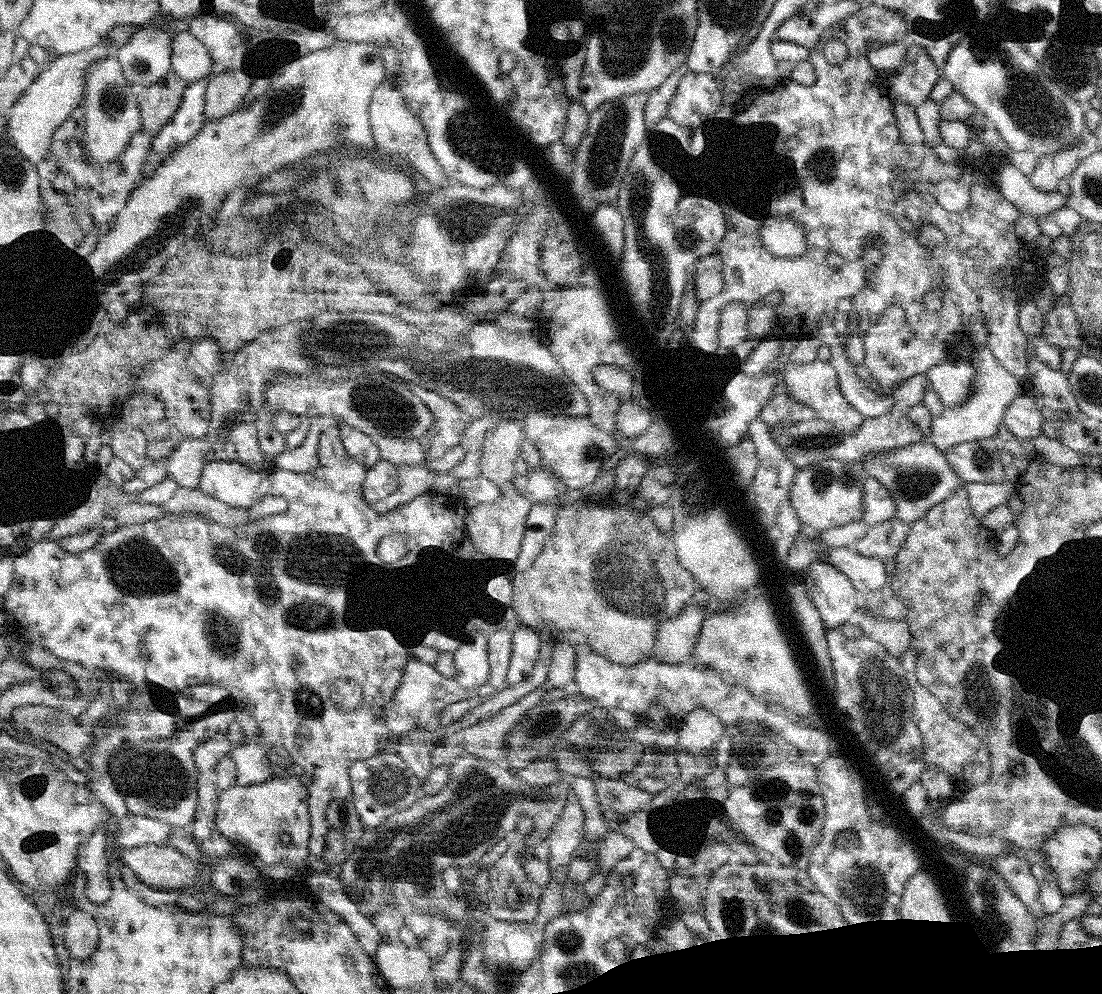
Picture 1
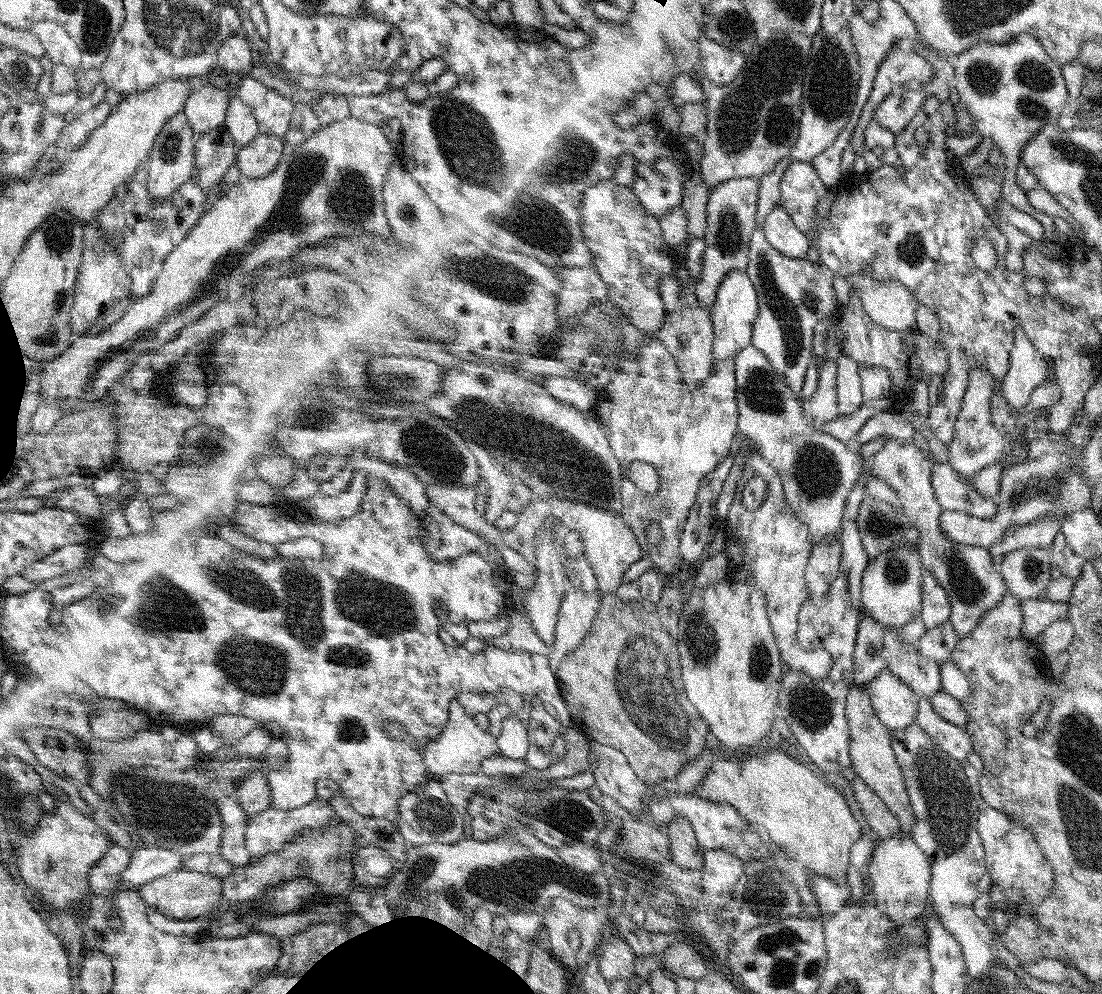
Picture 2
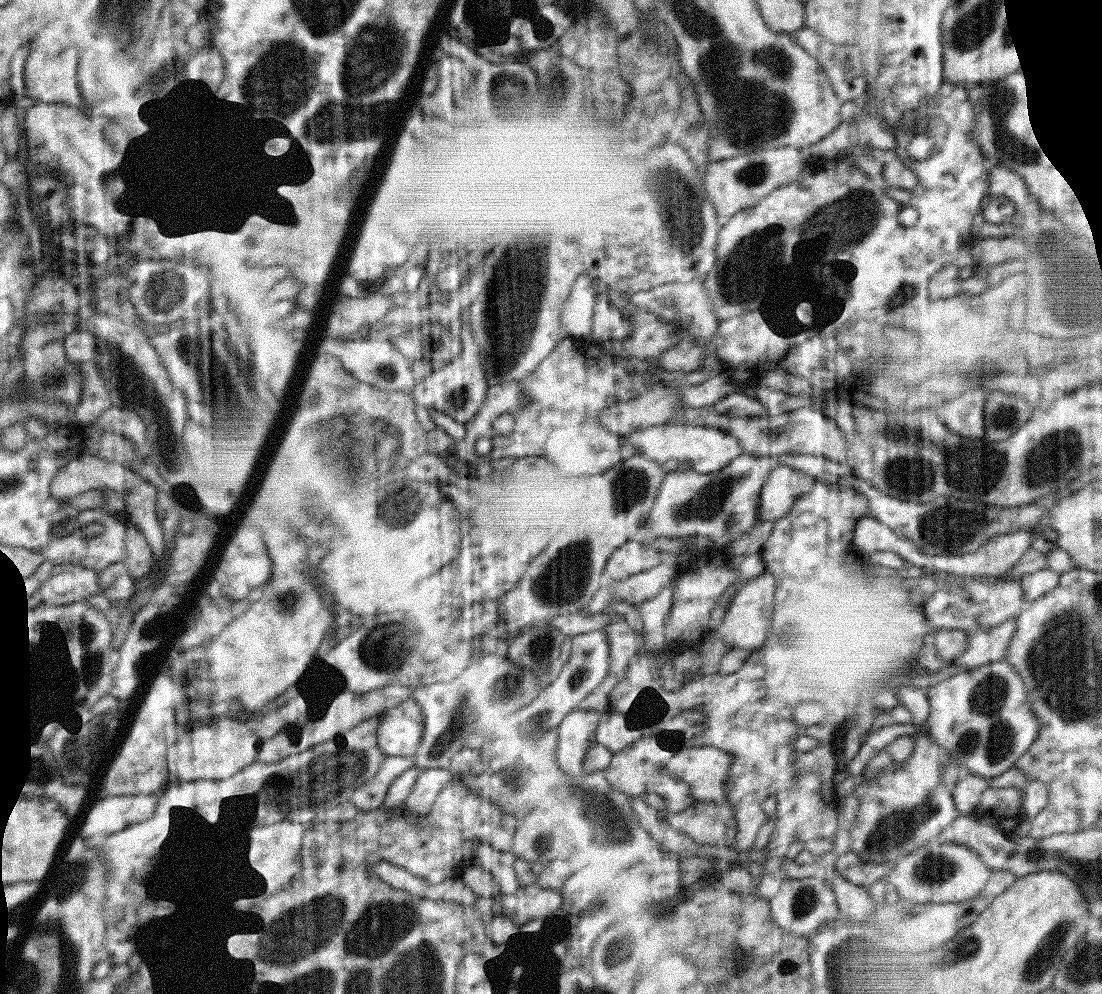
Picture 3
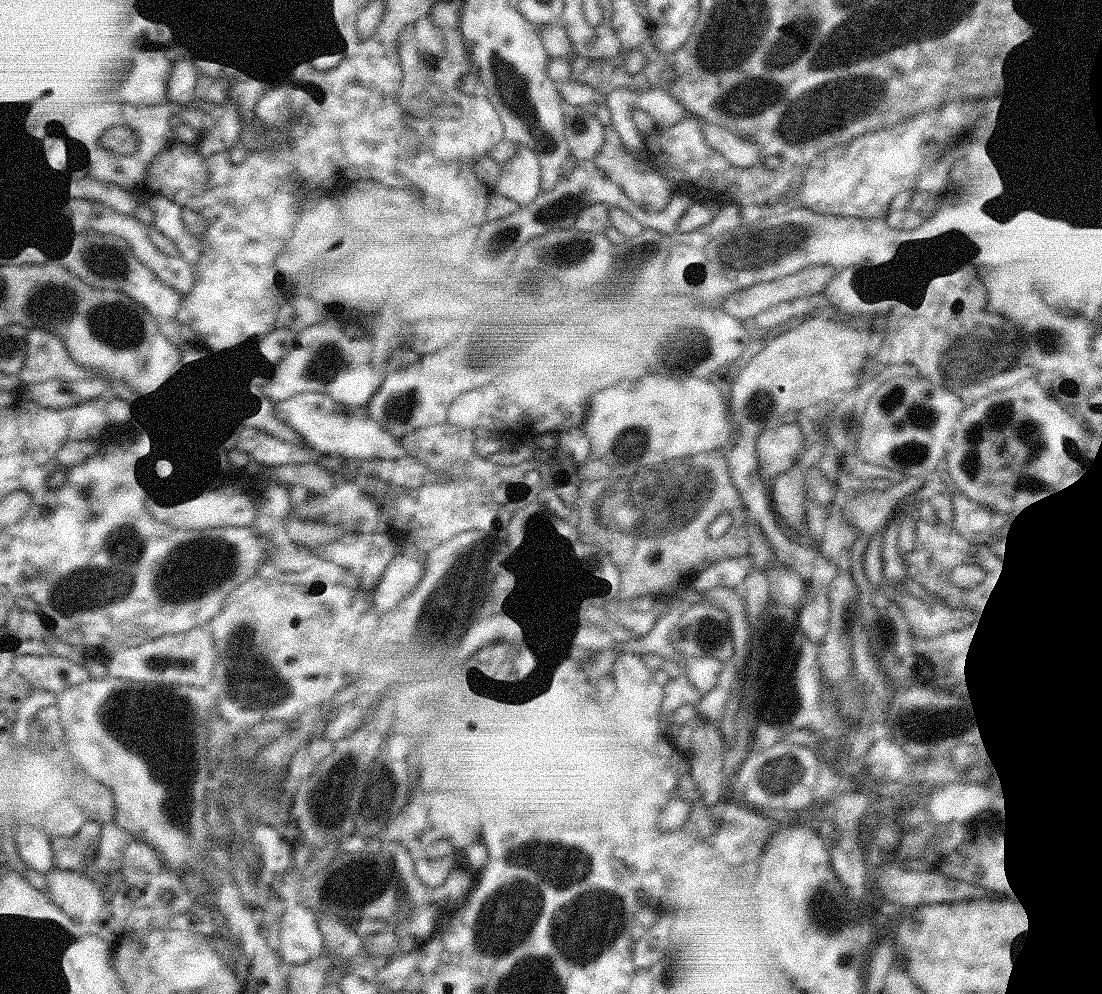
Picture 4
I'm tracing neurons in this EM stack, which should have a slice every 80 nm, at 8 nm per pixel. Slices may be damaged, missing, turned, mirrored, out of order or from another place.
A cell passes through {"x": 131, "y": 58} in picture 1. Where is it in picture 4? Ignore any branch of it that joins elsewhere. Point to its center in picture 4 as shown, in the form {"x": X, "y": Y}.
{"x": 33, "y": 844}

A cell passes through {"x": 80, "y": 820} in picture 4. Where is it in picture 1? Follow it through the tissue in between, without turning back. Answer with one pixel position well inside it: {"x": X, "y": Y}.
{"x": 192, "y": 63}

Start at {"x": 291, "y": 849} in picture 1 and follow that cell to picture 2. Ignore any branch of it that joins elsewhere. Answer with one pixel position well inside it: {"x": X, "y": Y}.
{"x": 272, "y": 830}

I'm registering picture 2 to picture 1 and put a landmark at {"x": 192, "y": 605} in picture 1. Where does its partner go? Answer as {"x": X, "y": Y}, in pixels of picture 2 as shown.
{"x": 219, "y": 639}

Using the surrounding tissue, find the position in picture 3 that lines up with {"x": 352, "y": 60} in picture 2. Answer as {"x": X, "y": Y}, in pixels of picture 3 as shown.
{"x": 900, "y": 95}

